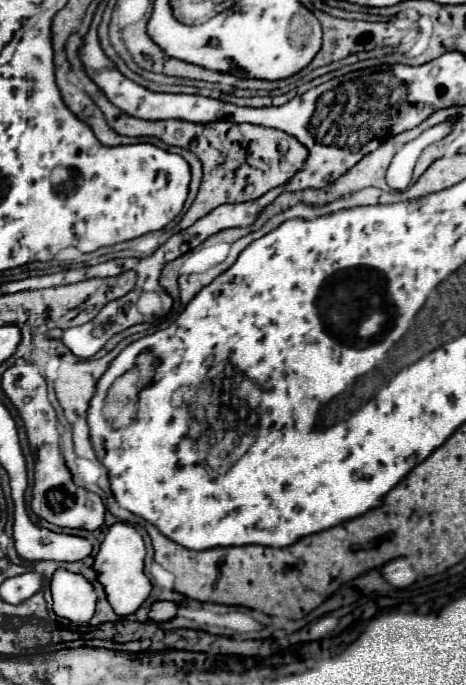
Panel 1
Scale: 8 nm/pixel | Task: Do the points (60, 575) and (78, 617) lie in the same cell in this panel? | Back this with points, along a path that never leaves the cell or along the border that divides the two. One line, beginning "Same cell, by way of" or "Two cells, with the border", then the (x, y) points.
Same cell, by way of (78, 596)

